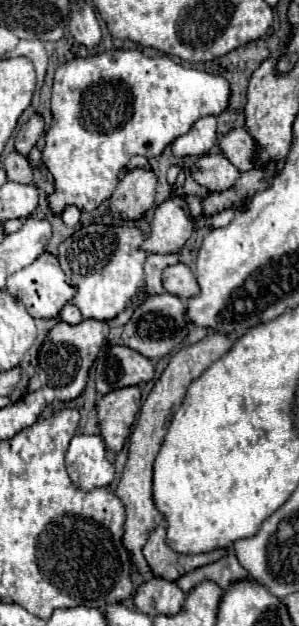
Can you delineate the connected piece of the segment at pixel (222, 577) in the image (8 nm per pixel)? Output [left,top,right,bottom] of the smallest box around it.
[176,554,248,592]

